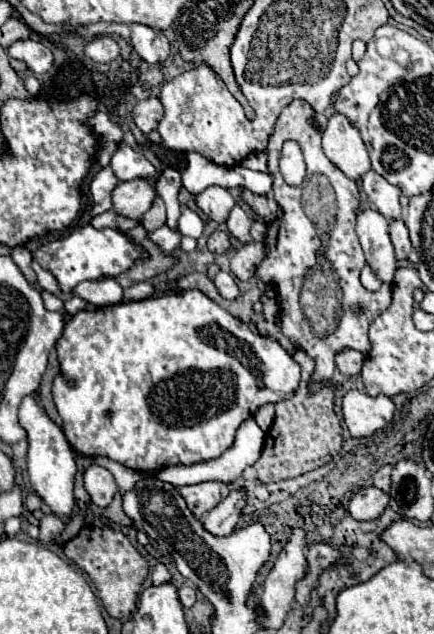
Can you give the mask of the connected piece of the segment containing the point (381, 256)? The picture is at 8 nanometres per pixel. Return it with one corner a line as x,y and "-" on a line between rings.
375,209
359,211
355,229
373,275
381,283
391,283
397,271
397,259
387,233
387,219
383,219
383,215
379,215

